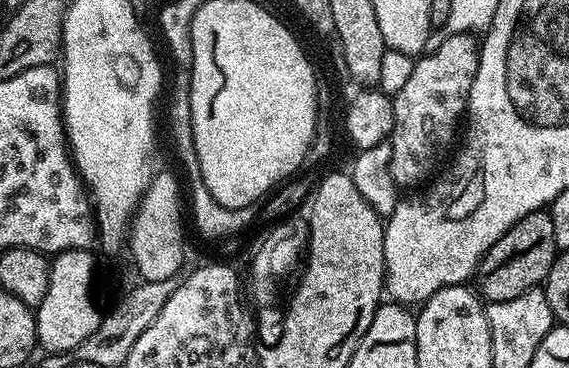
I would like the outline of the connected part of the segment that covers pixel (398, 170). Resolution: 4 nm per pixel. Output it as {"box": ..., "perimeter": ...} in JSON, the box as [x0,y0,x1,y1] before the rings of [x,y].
{"box":[389,32,481,190],"perimeter":[[[470,32],[443,38],[435,49],[432,47],[412,63],[416,64],[412,66],[411,73],[404,78],[399,93],[394,93],[395,121],[389,141],[389,170],[400,190],[415,190],[426,185],[432,179],[431,171],[438,166],[447,147],[454,142],[455,131],[458,128],[460,131],[467,110],[467,99],[473,90],[473,78],[477,78],[481,44],[475,39]]]}

